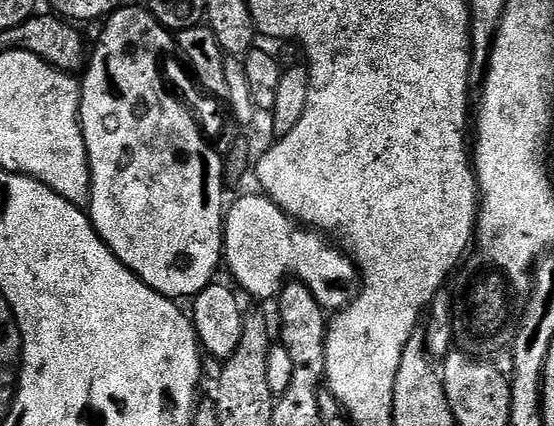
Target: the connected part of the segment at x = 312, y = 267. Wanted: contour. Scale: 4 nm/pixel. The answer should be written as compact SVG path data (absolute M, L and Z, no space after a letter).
M242 194L239 197L231 208L229 205L224 216L224 260L227 265L230 263L230 272L234 275L234 280L244 291L251 292L258 300L273 301L288 281L296 278L299 283L306 285L319 306L325 310L347 308L357 298L360 291L360 273L354 261L343 253L341 247L331 243L323 233L295 222L265 194Z

